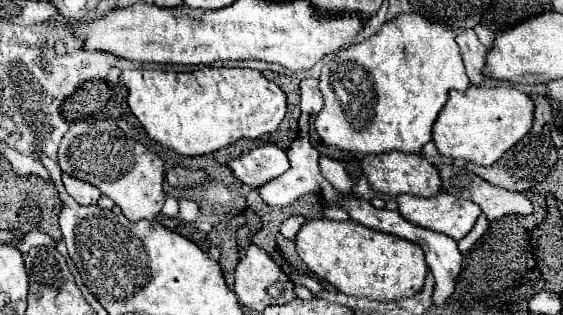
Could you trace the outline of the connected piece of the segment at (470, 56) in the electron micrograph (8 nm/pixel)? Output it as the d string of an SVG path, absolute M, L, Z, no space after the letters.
M459 29L457 45L461 49L461 57L463 57L465 71L467 71L467 77L471 81L471 85L483 85L483 81L489 79L487 75L483 75L487 49L479 43L473 29Z

